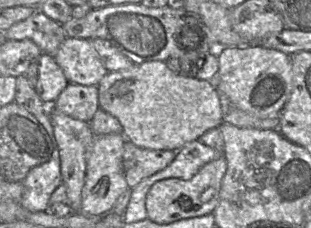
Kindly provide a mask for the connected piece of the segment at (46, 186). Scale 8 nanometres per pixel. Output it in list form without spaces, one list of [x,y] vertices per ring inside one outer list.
[[[49,109],[40,116],[35,116],[44,126],[52,141],[54,150],[50,160],[32,168],[22,180],[23,195],[20,204],[30,212],[48,211],[49,200],[55,189],[62,184],[59,148],[56,142]]]

